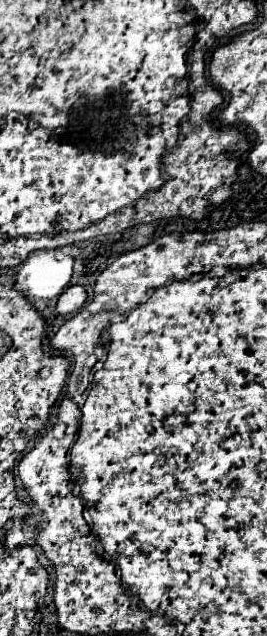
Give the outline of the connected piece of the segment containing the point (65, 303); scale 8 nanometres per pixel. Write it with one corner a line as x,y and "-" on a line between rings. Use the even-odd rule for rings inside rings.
74,285
74,287
68,287
60,297
58,297
58,305
56,305
56,311
60,315
68,315
68,313
76,313
86,301
86,291
84,287
80,285

